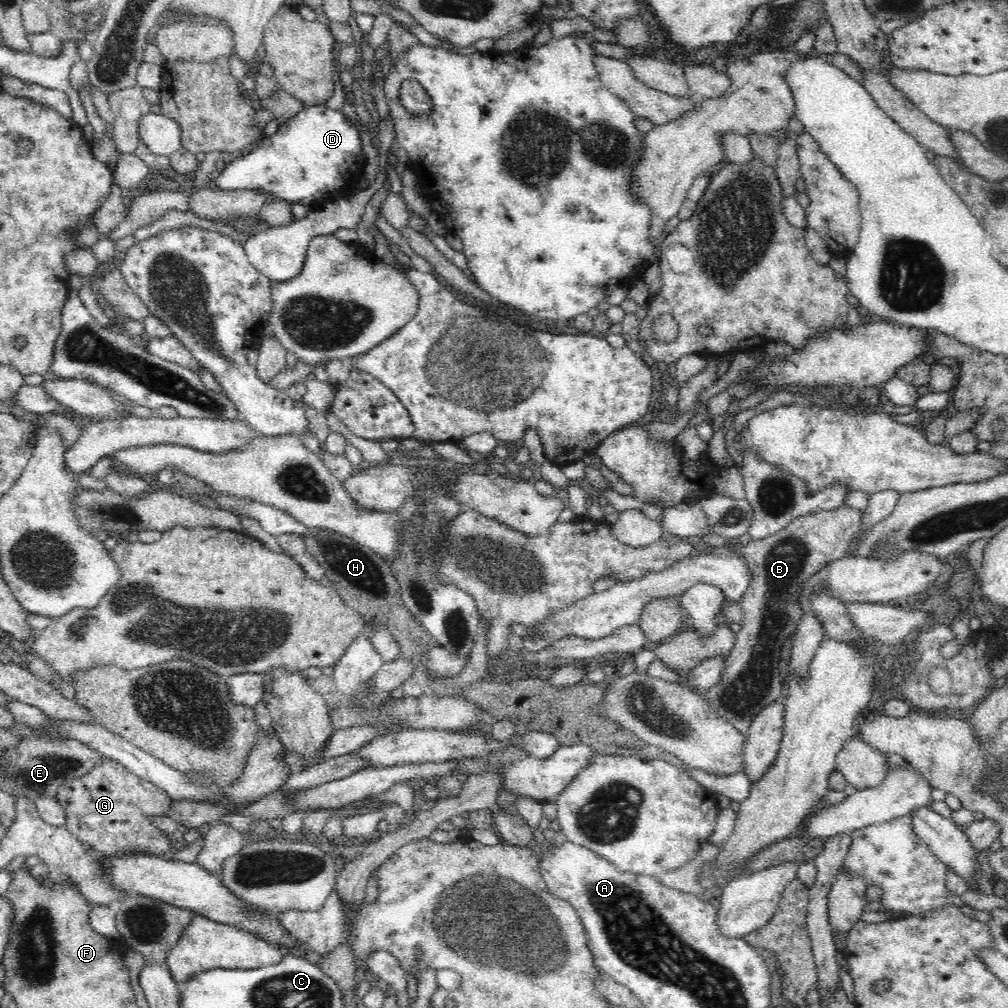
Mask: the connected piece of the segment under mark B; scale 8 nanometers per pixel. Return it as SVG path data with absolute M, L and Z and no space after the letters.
M848 506L804 515L792 520L772 536L751 540L746 545L724 544L747 562L751 579L740 600L743 618L736 627L735 645L726 657L727 666L721 682L701 694L721 718L733 725L747 739L754 716L780 698L785 676L778 668L782 646L798 630L798 622L807 612L798 598L804 582L822 566L840 560L846 554L851 538L858 532L863 511Z

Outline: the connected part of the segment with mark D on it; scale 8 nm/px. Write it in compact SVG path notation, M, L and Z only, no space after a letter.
M325 104L314 105L280 124L274 136L264 136L258 148L227 163L209 188L262 189L291 204L312 206L358 188L362 182L363 158L359 131L346 115Z

